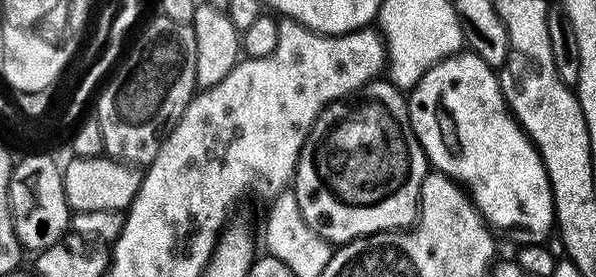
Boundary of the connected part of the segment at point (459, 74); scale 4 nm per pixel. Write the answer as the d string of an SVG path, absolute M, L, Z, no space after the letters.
M462 50L456 55L449 56L439 61L433 68L426 70L418 84L414 86L412 91L408 93L407 103L409 106L409 124L413 128L415 138L421 143L421 149L425 151L425 158L436 171L445 173L446 176L452 176L458 182L466 182L477 172L477 167L481 164L481 151L484 150L485 131L489 128L489 212L487 211L487 223L494 233L506 236L509 240L514 240L514 245L523 244L545 244L548 236L551 237L555 232L555 221L553 218L553 195L551 194L551 182L547 178L547 170L543 166L541 156L537 152L537 145L529 141L529 135L521 129L517 123L513 113L509 111L505 105L505 95L501 93L501 81L498 73L487 66L487 62L483 62L483 58L479 58L475 53L468 50Z

